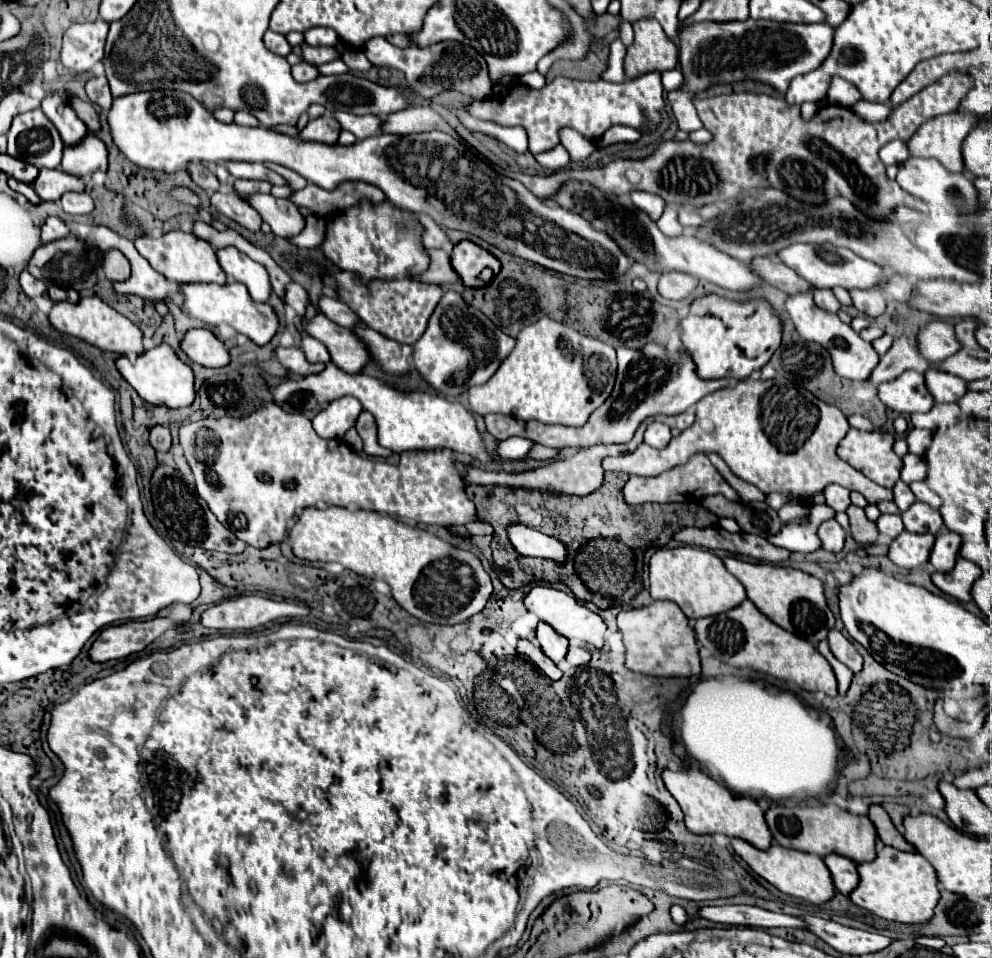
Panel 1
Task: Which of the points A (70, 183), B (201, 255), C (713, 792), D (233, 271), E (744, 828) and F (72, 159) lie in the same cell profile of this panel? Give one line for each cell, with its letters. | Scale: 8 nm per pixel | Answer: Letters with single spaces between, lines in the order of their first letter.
A
B
C E
D
F

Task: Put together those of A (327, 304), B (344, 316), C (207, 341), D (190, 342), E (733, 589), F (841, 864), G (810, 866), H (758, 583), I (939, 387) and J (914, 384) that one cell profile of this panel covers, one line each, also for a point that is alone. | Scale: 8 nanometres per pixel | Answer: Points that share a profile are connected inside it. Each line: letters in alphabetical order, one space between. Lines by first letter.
A B
C D
E
F
G
H
I
J

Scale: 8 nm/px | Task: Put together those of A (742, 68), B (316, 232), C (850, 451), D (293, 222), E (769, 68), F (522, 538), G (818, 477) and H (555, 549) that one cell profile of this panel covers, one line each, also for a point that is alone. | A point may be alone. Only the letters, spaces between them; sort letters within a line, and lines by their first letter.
A E
B
C
D
F H
G

